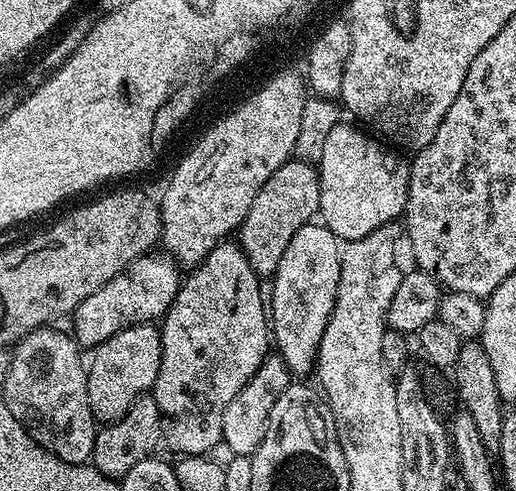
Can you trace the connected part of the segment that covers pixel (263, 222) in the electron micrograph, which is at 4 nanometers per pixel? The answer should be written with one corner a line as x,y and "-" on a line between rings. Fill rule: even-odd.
299,158
287,160
270,178
266,186
258,190
250,214
246,214
238,229
238,243
246,254
250,266
261,278
272,278
278,270
278,262
290,243
290,238
301,230
302,226
317,219
319,208
320,174
315,163

